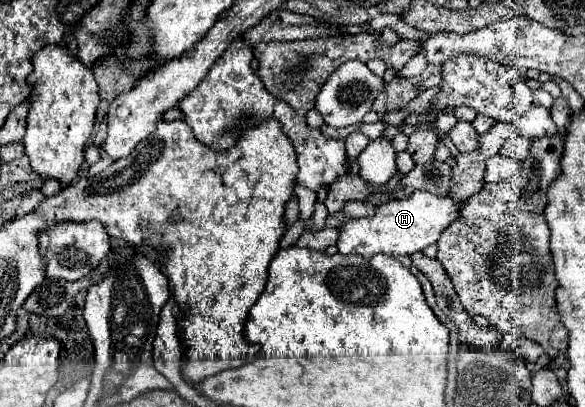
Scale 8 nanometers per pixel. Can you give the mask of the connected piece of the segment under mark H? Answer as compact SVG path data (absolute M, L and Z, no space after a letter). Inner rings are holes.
M413 193L409 199L393 199L375 209L373 217L349 219L339 227L339 253L357 253L365 259L375 253L385 255L411 255L423 251L427 245L437 243L441 231L459 219L459 205L455 205L449 197L437 197L433 193ZM367 229L367 241L363 241L363 233Z

